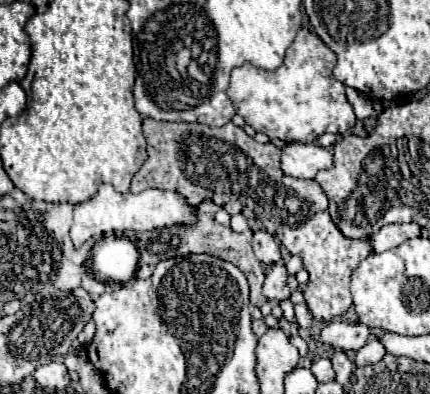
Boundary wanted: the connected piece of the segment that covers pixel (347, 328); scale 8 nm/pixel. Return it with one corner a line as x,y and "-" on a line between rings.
335,319
323,327
321,341
337,351
359,351
369,341
369,335
371,327
361,321
347,323
343,319

